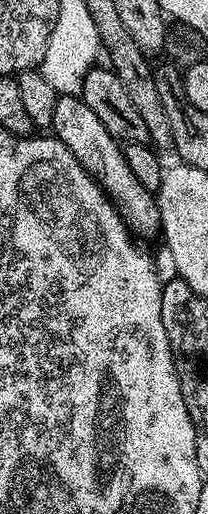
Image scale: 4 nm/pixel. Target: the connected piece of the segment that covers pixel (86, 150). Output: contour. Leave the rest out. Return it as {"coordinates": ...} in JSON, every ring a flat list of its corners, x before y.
{"coordinates":[[59,96,56,99,50,131,99,183,99,189,111,200,112,206,126,222,132,235,141,238,160,235,162,220,156,193,141,186,141,182,129,168,120,141,111,136,109,130,105,130,105,126,101,126,101,118,97,118,97,114,93,114,93,110,89,110,89,106,85,106,85,102,79,96]]}

